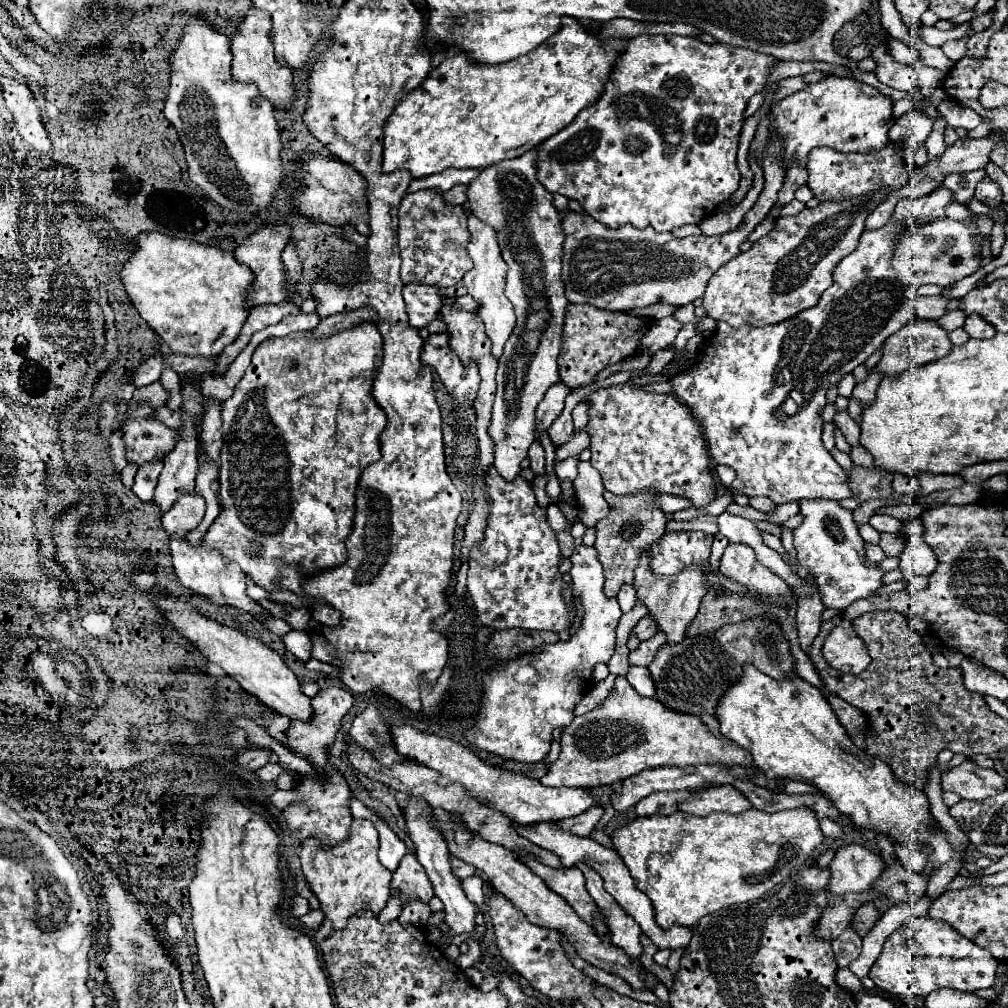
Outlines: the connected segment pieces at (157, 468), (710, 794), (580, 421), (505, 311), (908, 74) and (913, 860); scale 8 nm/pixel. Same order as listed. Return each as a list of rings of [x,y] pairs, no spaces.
[[[158,455],[154,461],[148,461],[144,463],[138,473],[136,473],[136,479],[134,479],[134,485],[132,485],[132,491],[142,499],[142,501],[150,501],[152,495],[154,495],[154,489],[156,489],[156,483],[158,483],[158,475],[162,471],[162,455]]]
[[[716,785],[702,793],[692,795],[684,803],[680,803],[680,811],[690,815],[710,815],[714,811],[726,811],[726,813],[744,813],[752,809],[752,803],[746,799],[746,795],[736,789],[734,785]]]
[[[580,401],[580,403],[574,407],[572,419],[574,419],[574,429],[576,429],[576,431],[580,431],[582,427],[588,425],[588,413],[590,413],[590,409],[588,409],[588,405],[586,405],[584,401]]]
[[[470,215],[468,217],[468,231],[470,231],[470,241],[468,241],[468,257],[472,259],[474,267],[464,275],[464,285],[468,289],[468,295],[478,303],[478,309],[476,309],[476,315],[478,319],[484,323],[486,327],[486,335],[490,337],[492,341],[492,355],[496,359],[502,357],[502,349],[504,349],[504,343],[508,341],[512,329],[514,329],[514,309],[512,309],[512,303],[504,297],[504,277],[506,277],[506,263],[500,255],[500,249],[498,249],[498,241],[496,241],[496,231],[490,227],[490,225],[484,225],[478,217]]]
[[[880,39],[880,43],[874,47],[872,57],[878,61],[876,77],[880,83],[884,83],[892,89],[906,91],[906,93],[920,93],[918,77],[916,77],[914,69],[888,57],[888,53],[884,53],[884,39]]]
[[[896,845],[894,849],[896,849],[896,855],[900,855],[902,865],[904,865],[908,871],[912,869],[912,873],[920,873],[920,871],[926,867],[926,857],[924,857],[922,849],[912,849],[912,845],[910,845],[910,847]]]

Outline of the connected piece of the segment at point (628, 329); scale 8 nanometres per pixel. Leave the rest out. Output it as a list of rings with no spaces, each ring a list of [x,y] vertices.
[[[568,305],[566,323],[562,329],[562,349],[558,357],[560,377],[564,385],[568,385],[570,389],[588,385],[602,369],[634,355],[640,337],[646,333],[646,329],[648,325],[642,317],[630,317],[626,313],[608,313],[592,305]]]

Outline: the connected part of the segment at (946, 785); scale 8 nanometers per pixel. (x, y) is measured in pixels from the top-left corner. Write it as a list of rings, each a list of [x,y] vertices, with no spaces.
[[[966,759],[962,765],[942,771],[942,789],[958,793],[962,799],[980,801],[984,797],[996,795],[1006,787],[1002,775],[994,769],[978,767],[974,761]]]

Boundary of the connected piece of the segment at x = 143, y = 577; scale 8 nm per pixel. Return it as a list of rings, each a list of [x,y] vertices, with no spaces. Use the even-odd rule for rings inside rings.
[[[142,571],[142,573],[138,573],[138,575],[134,575],[132,577],[132,583],[138,587],[138,589],[142,589],[142,591],[148,591],[148,589],[152,589],[154,587],[154,573],[152,571]]]

